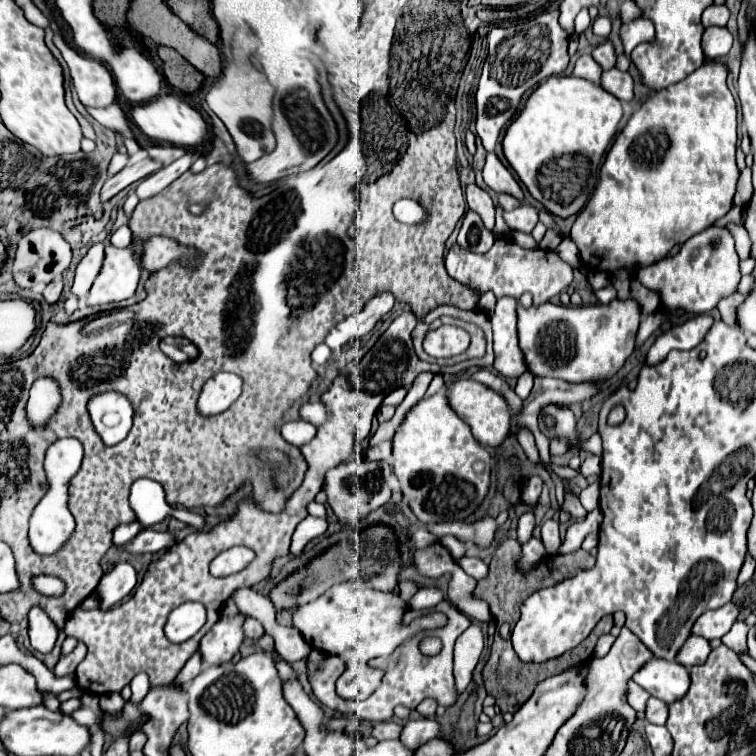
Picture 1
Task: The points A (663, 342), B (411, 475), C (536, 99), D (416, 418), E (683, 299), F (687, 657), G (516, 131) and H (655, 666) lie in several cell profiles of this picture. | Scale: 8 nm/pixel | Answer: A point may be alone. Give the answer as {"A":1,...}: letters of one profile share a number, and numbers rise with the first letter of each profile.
{"A":1,"B":2,"C":3,"D":2,"E":4,"F":5,"G":3,"H":6}

